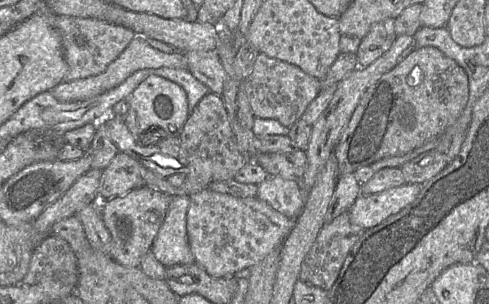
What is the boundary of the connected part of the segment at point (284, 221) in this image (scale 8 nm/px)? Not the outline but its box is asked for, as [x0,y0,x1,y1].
[186,188,294,277]

